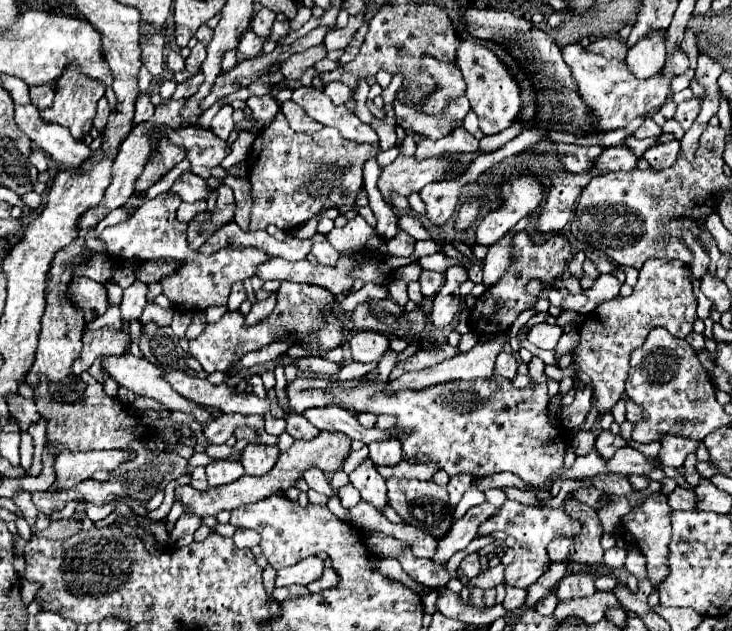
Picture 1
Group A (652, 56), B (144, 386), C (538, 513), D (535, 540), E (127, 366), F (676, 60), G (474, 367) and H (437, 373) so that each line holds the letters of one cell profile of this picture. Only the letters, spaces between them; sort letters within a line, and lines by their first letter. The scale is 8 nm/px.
A
B E
C D
F
G H

